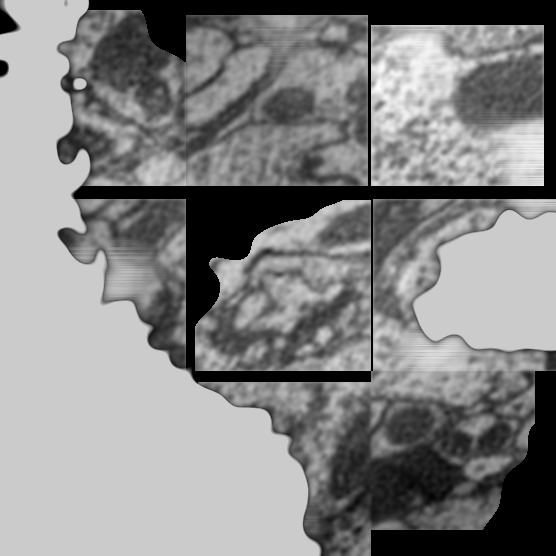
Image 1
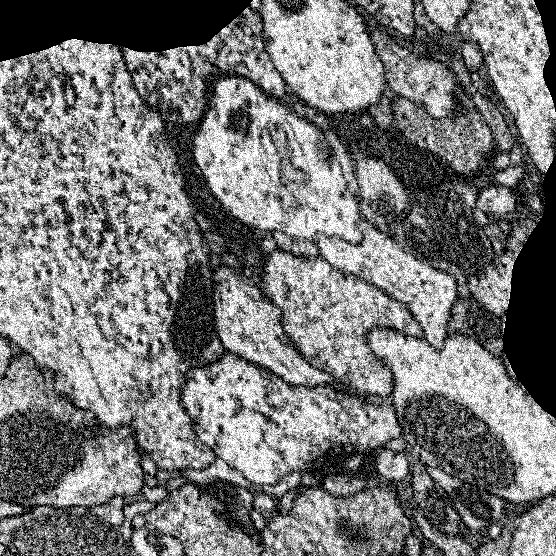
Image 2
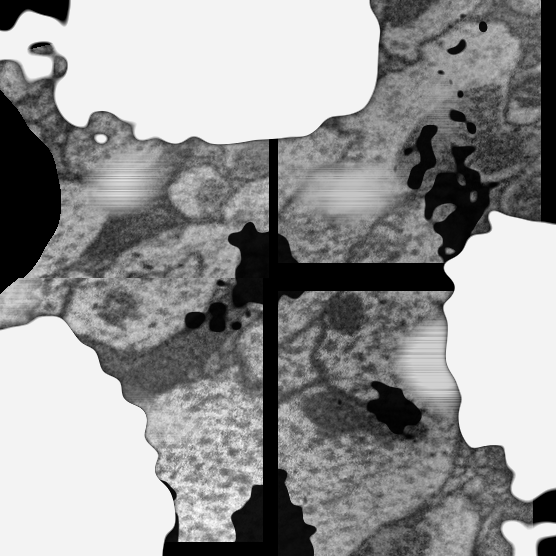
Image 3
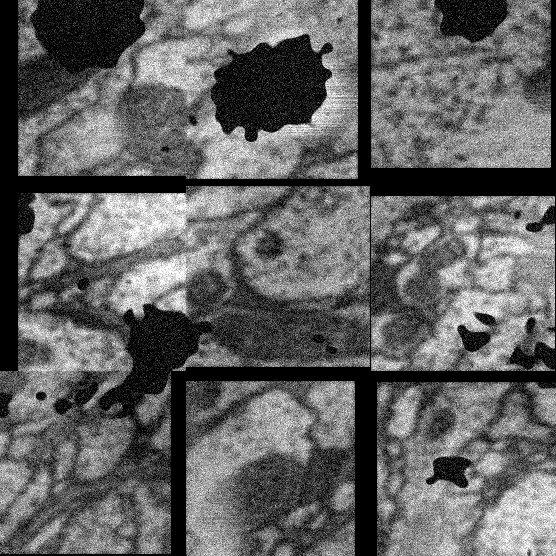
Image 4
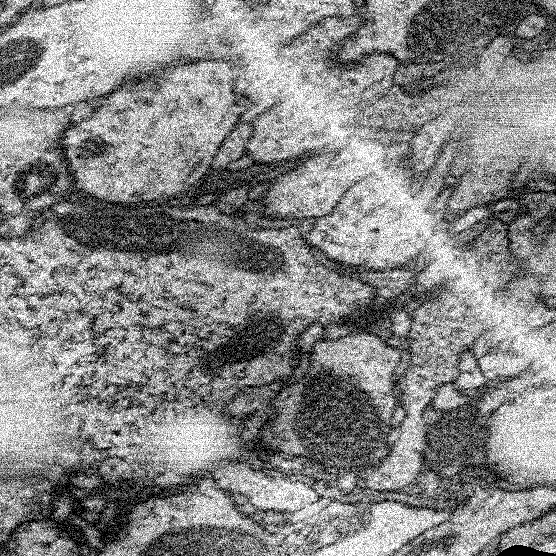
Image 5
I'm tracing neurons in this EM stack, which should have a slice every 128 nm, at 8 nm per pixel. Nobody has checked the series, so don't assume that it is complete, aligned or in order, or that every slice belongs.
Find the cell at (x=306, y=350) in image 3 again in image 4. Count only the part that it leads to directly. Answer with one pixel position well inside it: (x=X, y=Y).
(x=138, y=288)

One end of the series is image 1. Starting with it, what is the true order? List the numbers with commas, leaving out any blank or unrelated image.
1, 4, 5, 2, 3

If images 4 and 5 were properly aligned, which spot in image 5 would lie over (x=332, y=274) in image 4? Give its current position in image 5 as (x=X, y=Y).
(x=164, y=170)

